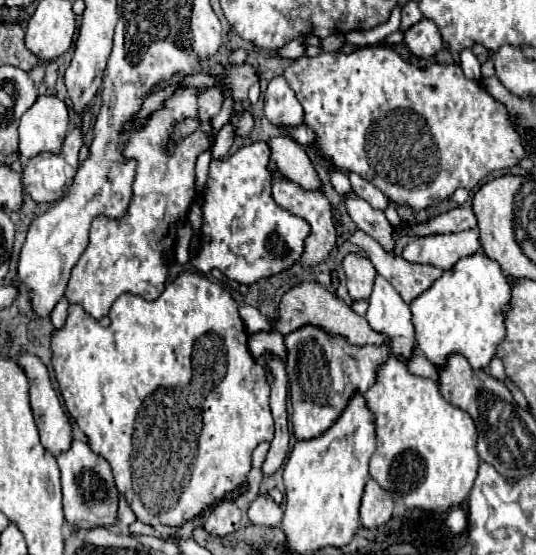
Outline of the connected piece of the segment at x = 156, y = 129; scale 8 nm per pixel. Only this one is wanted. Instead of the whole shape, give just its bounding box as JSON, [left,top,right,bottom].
[66,87,214,321]

